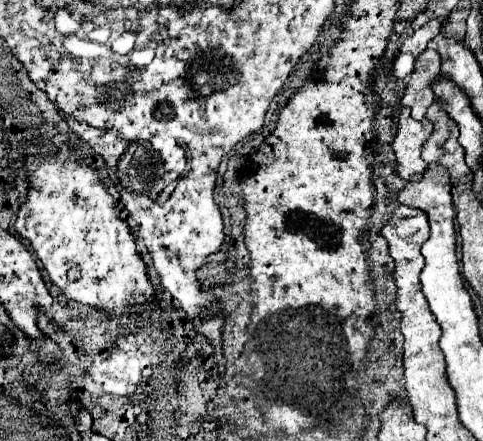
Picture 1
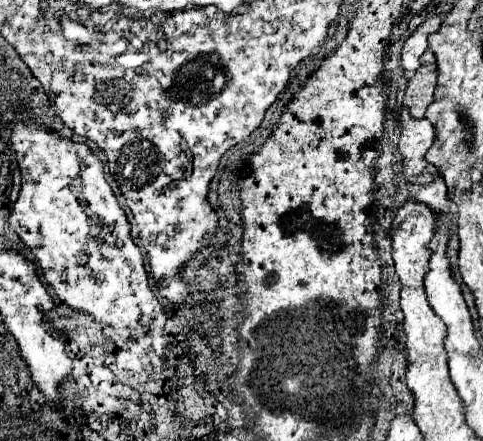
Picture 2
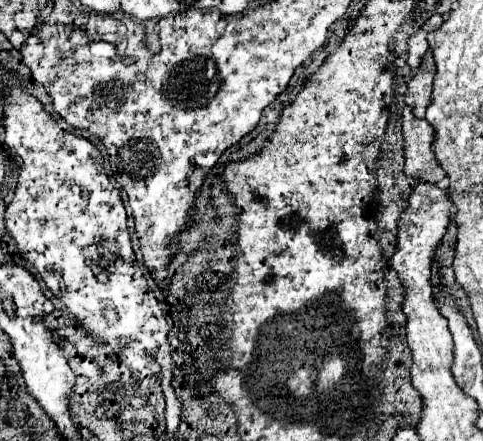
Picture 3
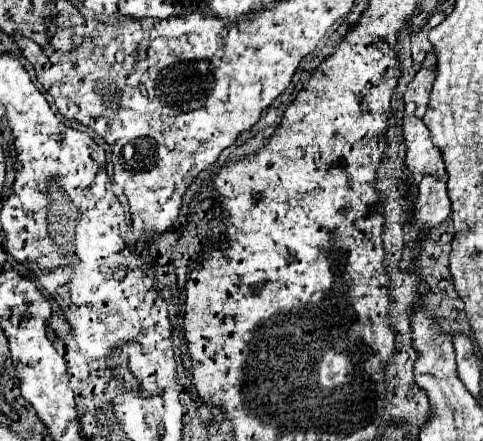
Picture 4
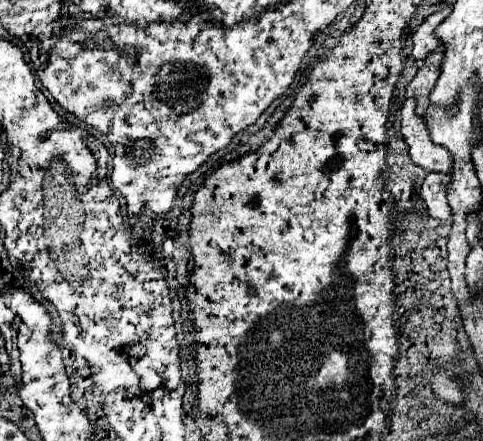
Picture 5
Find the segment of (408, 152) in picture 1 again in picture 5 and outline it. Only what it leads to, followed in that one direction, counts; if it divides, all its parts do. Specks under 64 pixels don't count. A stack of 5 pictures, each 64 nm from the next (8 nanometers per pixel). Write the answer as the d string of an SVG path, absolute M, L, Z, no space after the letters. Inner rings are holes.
M408 98L402 104L402 136L410 148L410 158L428 172L452 172L452 154L432 142L428 124L414 108L416 98Z

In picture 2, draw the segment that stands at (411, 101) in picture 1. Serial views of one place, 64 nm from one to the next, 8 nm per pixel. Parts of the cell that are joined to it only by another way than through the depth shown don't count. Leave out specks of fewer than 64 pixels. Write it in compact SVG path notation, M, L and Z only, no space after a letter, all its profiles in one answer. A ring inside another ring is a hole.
M426 50L420 56L420 68L416 70L414 78L408 82L404 106L410 108L410 114L414 118L424 118L424 112L428 108L428 98L434 96L436 88L436 60L430 50Z

